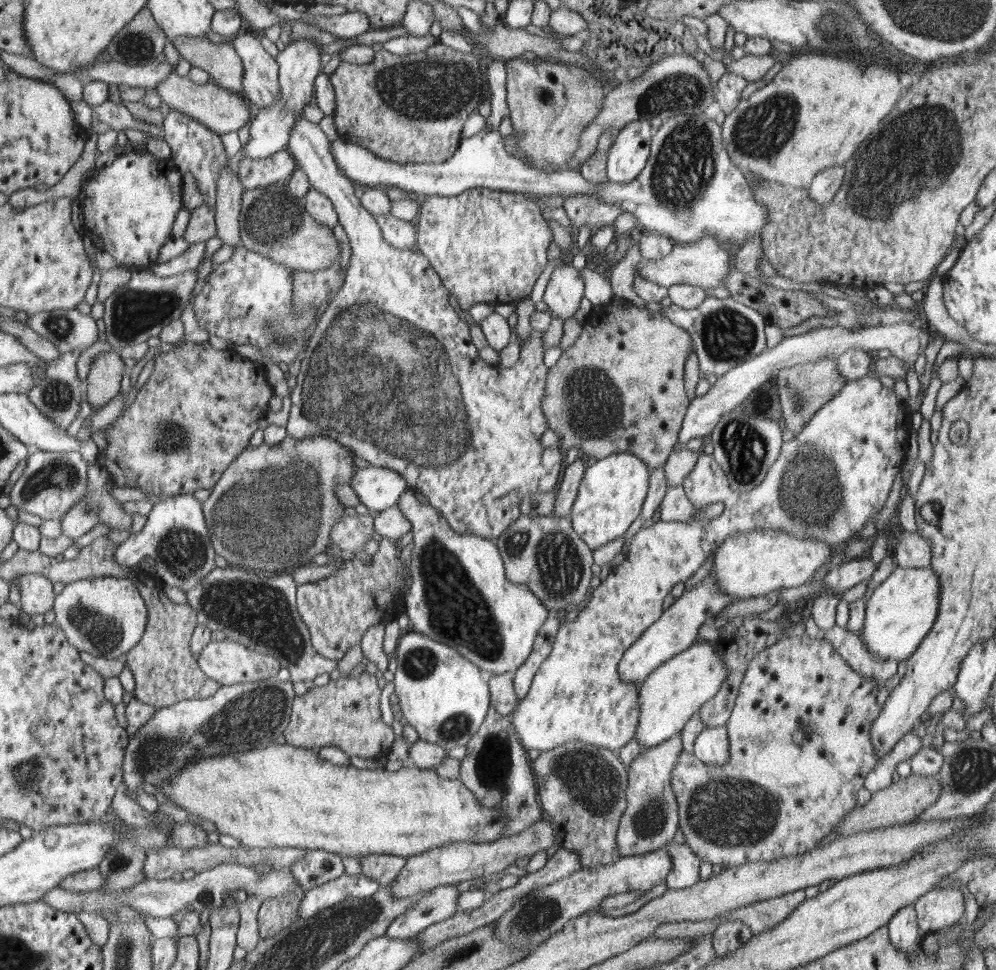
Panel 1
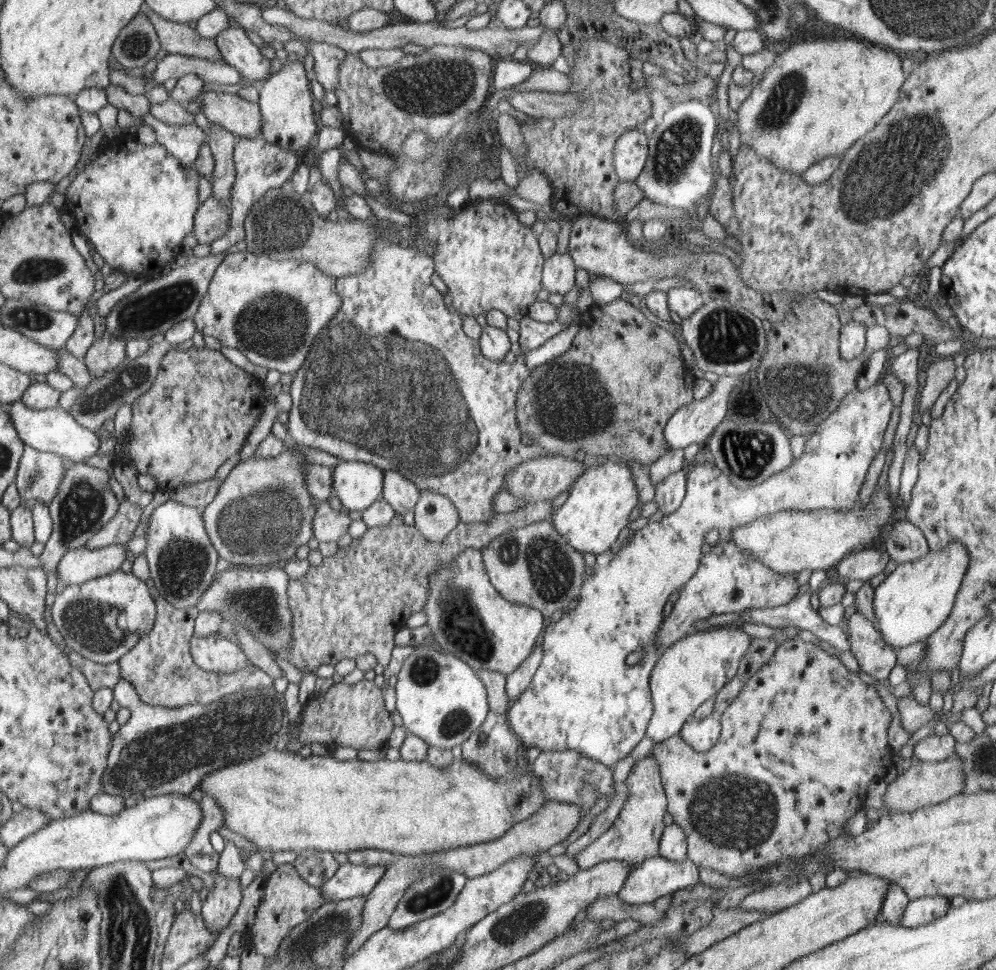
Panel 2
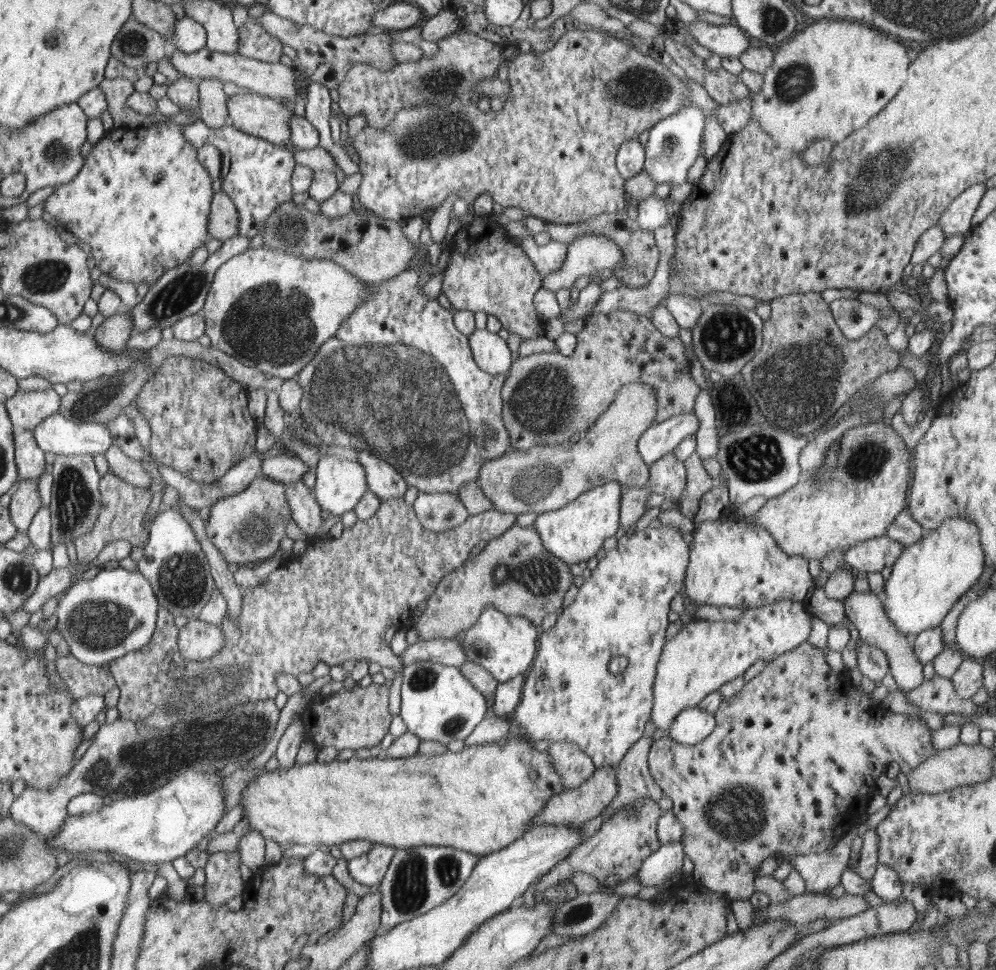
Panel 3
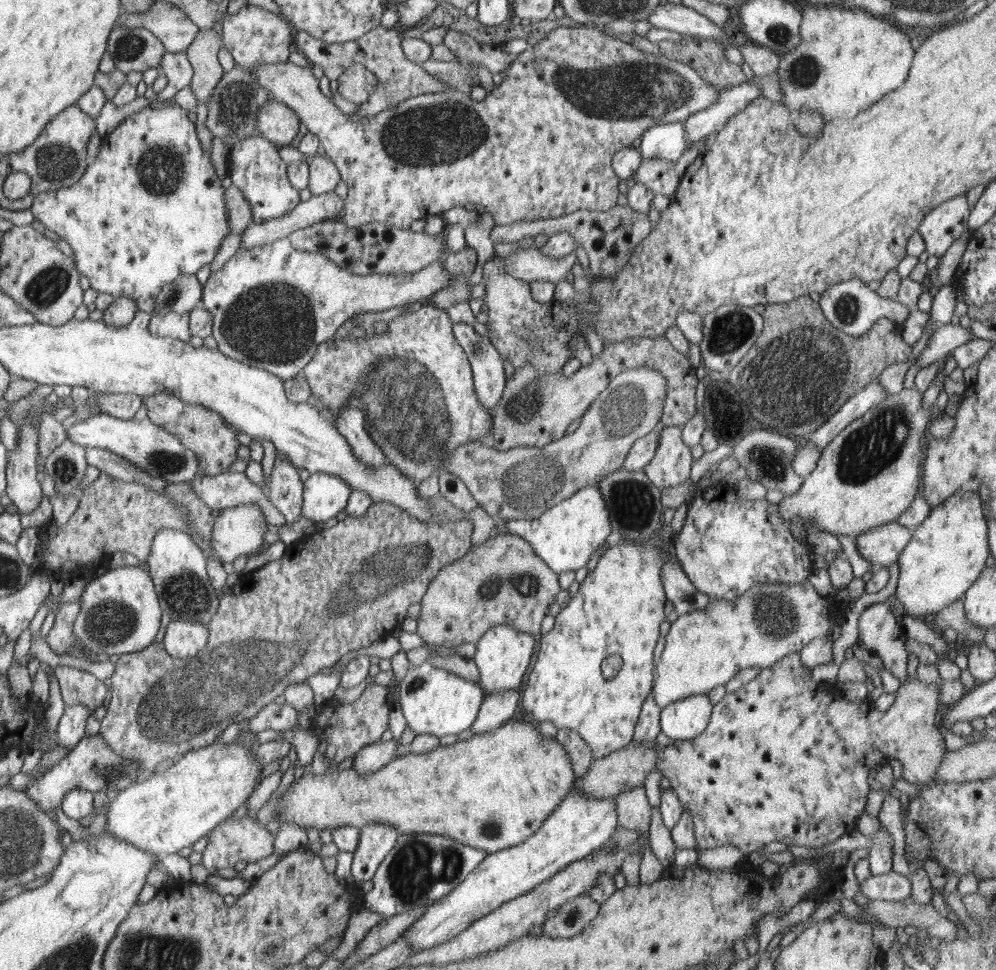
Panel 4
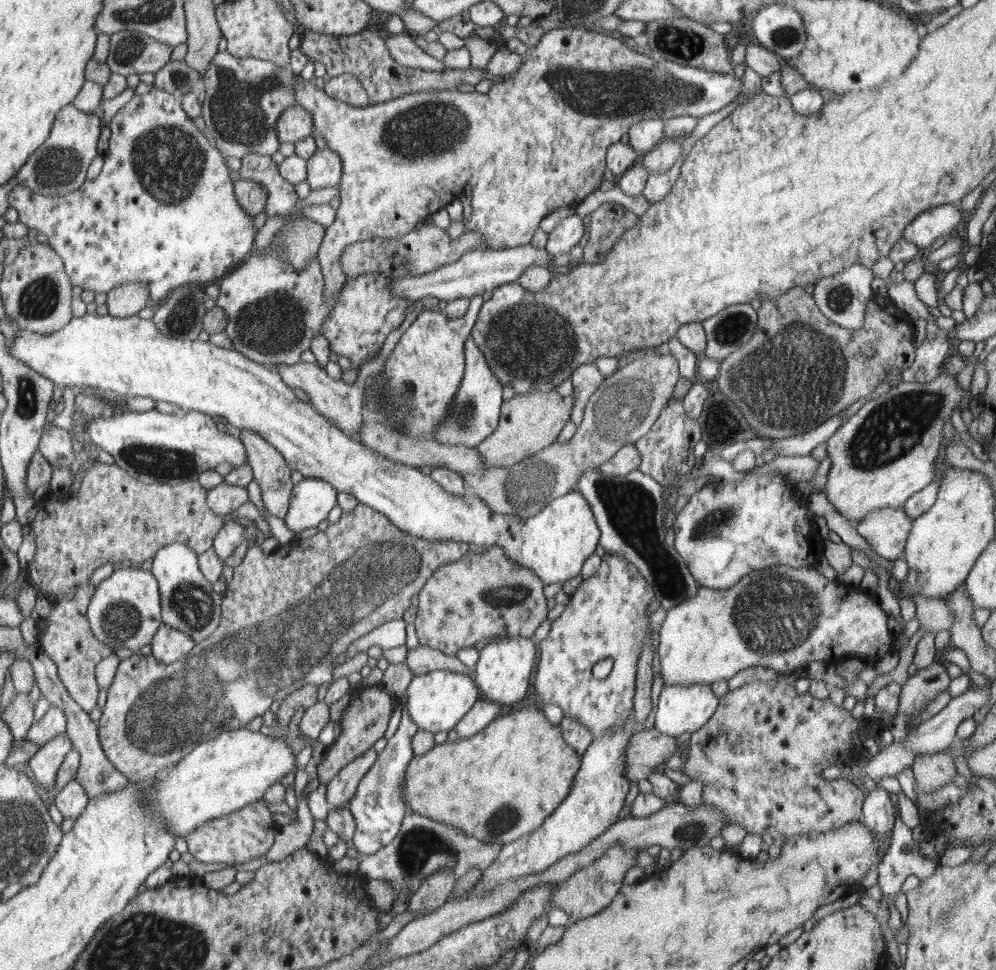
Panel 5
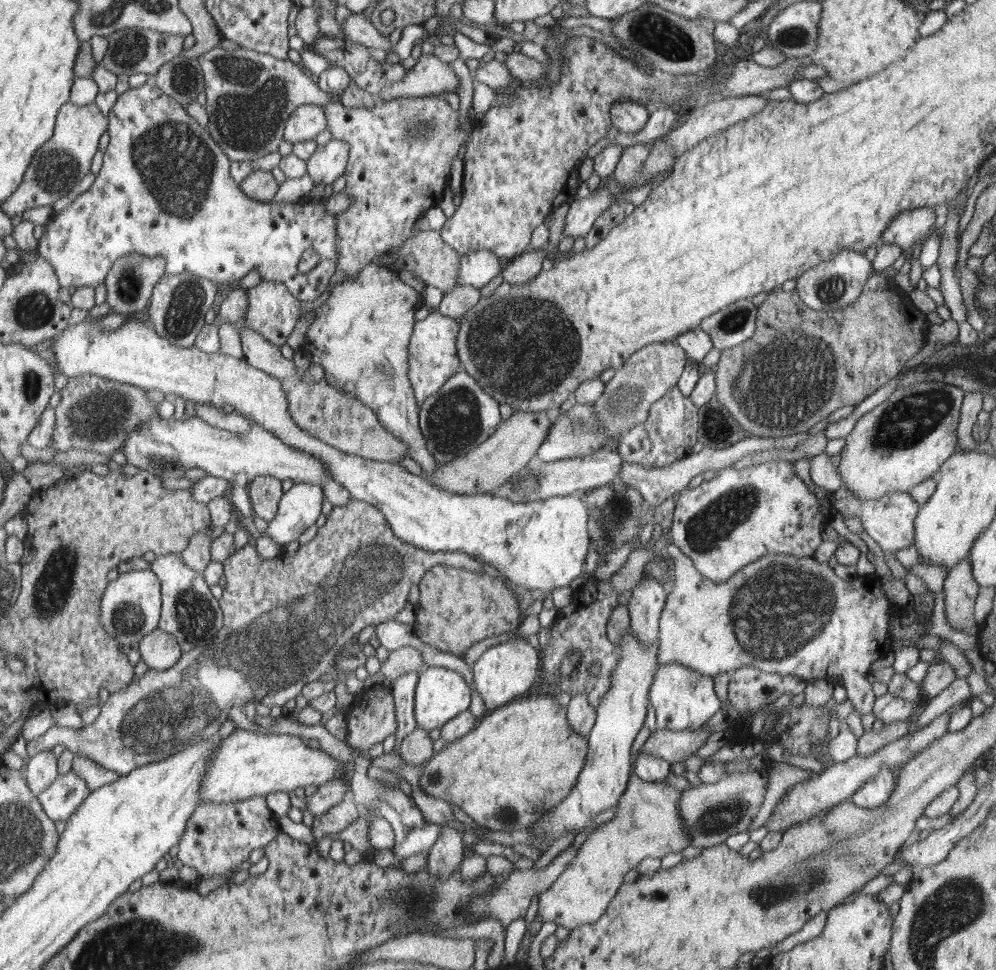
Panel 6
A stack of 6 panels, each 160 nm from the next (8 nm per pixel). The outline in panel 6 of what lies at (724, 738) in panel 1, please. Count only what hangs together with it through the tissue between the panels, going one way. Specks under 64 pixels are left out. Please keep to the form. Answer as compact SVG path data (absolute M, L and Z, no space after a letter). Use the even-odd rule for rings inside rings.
M675 662L658 665L654 682L649 688L649 702L656 710L657 728L672 731L696 730L710 720L721 709L721 702L714 692L713 679L712 676L704 676Z

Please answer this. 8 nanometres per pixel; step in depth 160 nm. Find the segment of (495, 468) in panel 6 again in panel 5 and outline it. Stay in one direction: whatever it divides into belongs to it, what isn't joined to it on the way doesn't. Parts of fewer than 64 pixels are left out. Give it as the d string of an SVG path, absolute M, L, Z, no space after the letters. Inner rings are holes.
M534 389L531 393L520 396L515 394L511 399L503 401L496 431L476 448L483 458L484 466L516 465L516 462L522 462L524 458L532 457L532 454L556 443L560 432L571 420L574 401L572 392L561 397L557 389L547 393Z

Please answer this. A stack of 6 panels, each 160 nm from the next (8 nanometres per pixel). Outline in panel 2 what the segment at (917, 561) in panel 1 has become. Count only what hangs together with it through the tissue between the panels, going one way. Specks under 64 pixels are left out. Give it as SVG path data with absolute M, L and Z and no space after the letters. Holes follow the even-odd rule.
M907 520L898 521L881 538L890 559L898 565L928 555L929 544L924 533Z

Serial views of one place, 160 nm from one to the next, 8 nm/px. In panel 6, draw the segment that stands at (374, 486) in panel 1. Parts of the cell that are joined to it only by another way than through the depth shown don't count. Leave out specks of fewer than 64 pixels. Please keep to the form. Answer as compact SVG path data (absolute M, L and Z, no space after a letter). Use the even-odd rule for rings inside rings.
M295 484L283 494L276 516L262 534L268 534L282 548L298 540L298 536L318 520L324 497L321 486Z

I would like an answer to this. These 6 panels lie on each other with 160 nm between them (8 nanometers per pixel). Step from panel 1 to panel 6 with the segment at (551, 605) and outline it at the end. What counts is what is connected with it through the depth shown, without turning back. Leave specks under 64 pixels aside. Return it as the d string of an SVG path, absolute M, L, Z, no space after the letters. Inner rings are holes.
M441 565L436 566L424 577L419 590L419 603L415 609L417 619L414 624L417 637L440 651L456 656L462 656L473 644L485 638L517 630L523 621L520 619L523 610L518 607L518 598L503 577L492 577L486 572L471 572L464 568Z

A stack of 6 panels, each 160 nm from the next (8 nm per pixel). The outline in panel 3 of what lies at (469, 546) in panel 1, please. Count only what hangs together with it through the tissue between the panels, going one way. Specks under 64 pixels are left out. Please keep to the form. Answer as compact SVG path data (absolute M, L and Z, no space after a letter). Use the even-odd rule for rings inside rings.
M358 451L355 459L367 472L367 489L378 499L386 501L404 496L409 481L397 468L372 451ZM486 605L479 620L458 636L461 648L465 650L468 661L476 662L499 682L506 682L529 669L536 656L538 630L532 621L518 615L501 613L496 607Z

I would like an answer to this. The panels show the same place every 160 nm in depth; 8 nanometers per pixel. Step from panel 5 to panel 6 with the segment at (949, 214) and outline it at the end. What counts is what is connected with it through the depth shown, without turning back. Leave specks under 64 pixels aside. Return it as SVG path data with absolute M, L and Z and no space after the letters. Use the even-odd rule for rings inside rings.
M932 207L910 209L896 214L888 229L883 231L883 244L895 244L908 250L917 242L923 242L936 223Z

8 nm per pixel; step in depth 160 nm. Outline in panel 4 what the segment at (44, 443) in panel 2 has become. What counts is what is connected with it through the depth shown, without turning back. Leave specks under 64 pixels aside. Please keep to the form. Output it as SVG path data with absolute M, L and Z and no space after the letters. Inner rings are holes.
M100 412L87 420L78 422L66 433L68 441L78 442L85 450L86 447L114 452L124 460L136 464L136 468L148 472L155 477L164 477L166 485L172 483L189 483L199 474L199 456L194 451L184 447L183 440L172 432L156 426L152 420L145 418L141 422L136 420L122 420L109 414Z

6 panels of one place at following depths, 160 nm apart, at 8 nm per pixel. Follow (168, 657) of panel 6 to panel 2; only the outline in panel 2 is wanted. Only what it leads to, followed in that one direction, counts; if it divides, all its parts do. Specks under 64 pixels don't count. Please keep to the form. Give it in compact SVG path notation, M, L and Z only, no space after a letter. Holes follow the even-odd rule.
M216 633L191 638L191 654L208 672L235 672L252 663L240 646Z

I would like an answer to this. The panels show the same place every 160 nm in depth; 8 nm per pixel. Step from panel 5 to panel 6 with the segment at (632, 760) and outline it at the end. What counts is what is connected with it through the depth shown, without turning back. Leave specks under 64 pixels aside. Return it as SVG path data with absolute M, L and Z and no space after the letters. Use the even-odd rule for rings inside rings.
M657 728L642 744L641 750L674 764L694 755L710 735L708 729L672 731Z

